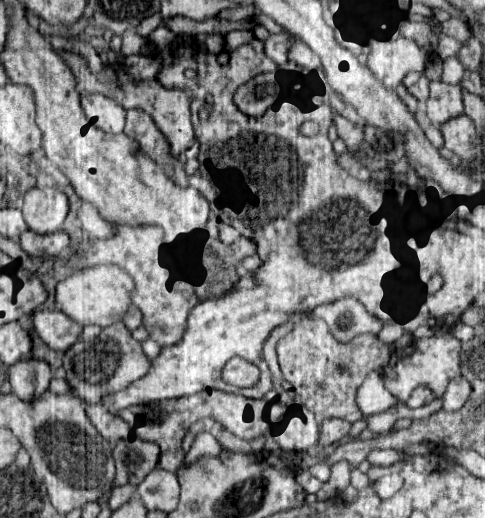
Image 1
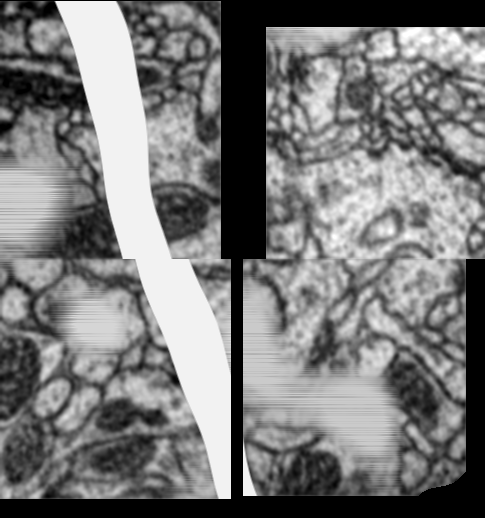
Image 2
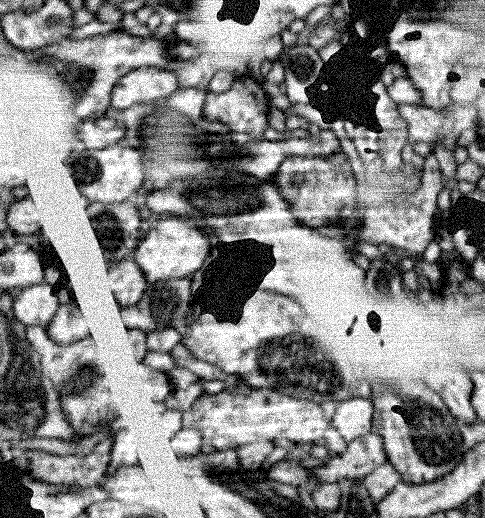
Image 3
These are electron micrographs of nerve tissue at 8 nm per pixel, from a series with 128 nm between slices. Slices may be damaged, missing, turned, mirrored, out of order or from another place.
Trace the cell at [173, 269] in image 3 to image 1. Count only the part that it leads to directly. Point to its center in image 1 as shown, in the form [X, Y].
[99, 297]

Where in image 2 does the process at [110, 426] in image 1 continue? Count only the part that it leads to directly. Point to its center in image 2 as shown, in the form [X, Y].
[278, 440]

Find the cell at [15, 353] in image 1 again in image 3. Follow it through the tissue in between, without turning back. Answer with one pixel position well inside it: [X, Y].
[35, 306]

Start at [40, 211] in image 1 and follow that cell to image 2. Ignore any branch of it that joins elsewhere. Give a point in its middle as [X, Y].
[38, 264]

